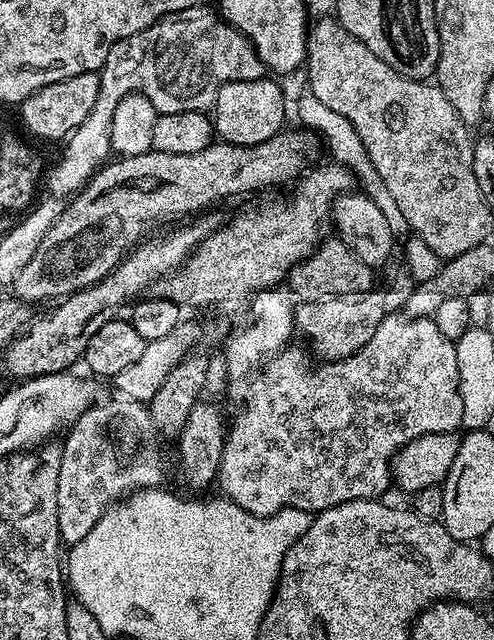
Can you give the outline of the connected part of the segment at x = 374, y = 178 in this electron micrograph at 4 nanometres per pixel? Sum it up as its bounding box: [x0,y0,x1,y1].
[296,94,410,238]

